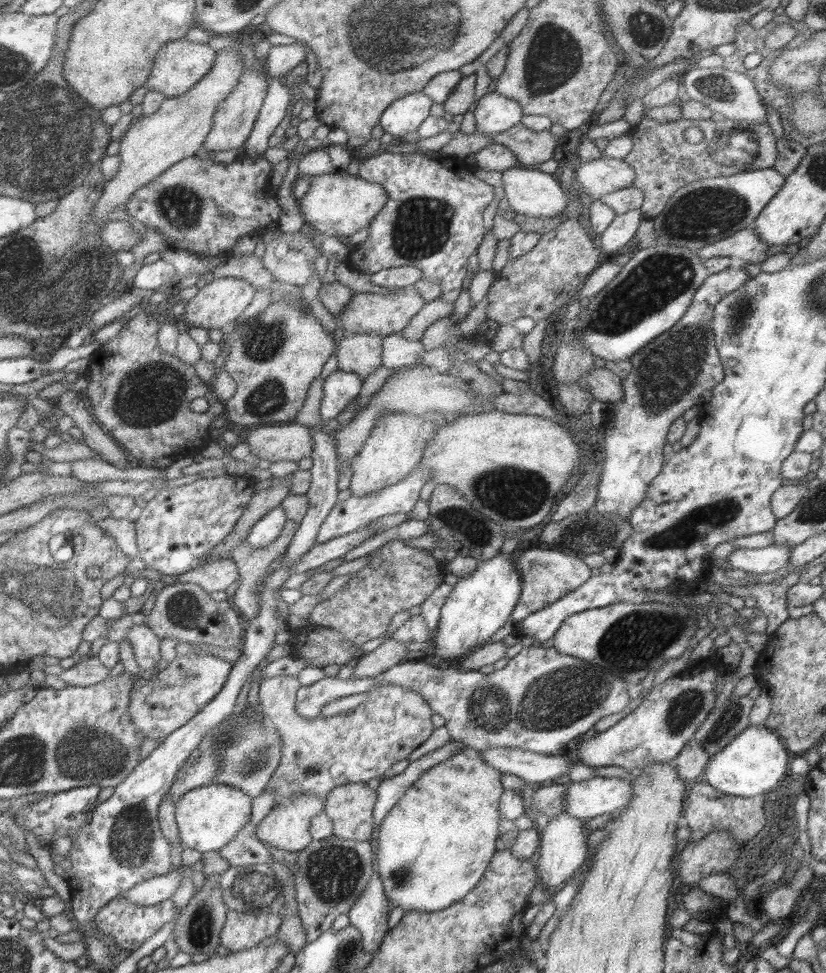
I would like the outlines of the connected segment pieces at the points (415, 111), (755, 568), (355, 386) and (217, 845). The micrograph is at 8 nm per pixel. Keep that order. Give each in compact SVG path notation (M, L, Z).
M422 91L408 92L387 105L379 117L379 126L392 138L401 138L419 128L423 119L429 116L431 103Z
M786 544L762 548L736 548L728 557L730 568L738 568L755 574L777 571L789 564L791 547Z
M337 369L326 376L323 382L323 397L319 406L319 416L323 422L335 419L339 413L358 398L363 379L352 372Z
M209 782L193 787L174 802L174 819L180 842L184 848L192 848L200 853L218 851L225 846L237 831L250 820L251 798L237 788L226 784Z

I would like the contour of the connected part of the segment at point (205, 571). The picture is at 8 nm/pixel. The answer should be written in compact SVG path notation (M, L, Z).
M218 558L205 562L183 574L176 575L176 582L189 582L199 585L205 592L225 590L238 580L236 564L228 558Z

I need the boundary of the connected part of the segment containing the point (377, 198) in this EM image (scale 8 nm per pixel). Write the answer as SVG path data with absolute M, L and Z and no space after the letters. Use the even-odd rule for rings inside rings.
M345 170L310 176L309 190L296 201L303 222L325 236L351 236L354 232L367 228L373 217L387 200L387 193L379 184L353 176Z

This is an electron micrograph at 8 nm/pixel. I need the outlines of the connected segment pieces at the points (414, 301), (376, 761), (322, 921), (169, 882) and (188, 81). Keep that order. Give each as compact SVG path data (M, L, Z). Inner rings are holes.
M412 287L401 288L397 295L380 293L355 293L338 314L337 324L344 332L366 332L375 336L387 336L399 333L407 326L412 316L415 316L423 306L423 299Z
M273 677L259 681L258 704L260 712L267 722L279 733L282 740L282 757L279 766L267 781L263 791L275 791L274 805L291 795L317 795L321 800L336 786L347 783L366 782L371 778L383 779L383 772L395 762L403 761L412 750L421 746L433 732L431 725L431 708L409 688L384 684L376 678L376 684L368 688L368 697L359 706L337 716L325 717L323 720L307 720L299 716L294 709L296 690L300 687L297 678Z
M331 834L321 841L312 840L309 846L295 852L271 847L269 843L265 843L264 846L270 852L274 861L285 864L289 868L289 872L293 874L295 901L297 902L301 927L303 927L307 936L306 944L323 935L323 932L329 931L337 916L348 913L361 893L365 891L365 887L367 887L367 884L371 881L371 875L373 875L375 849L369 841L345 840Z
M181 868L170 871L161 876L152 877L139 884L131 887L127 892L123 893L123 898L131 904L139 906L151 906L163 902L163 900L171 899L173 892L181 885L183 879L187 879L190 869Z
M185 39L171 41L159 48L144 86L164 94L165 97L182 95L209 72L215 56L217 52L211 50L207 44L195 44Z

